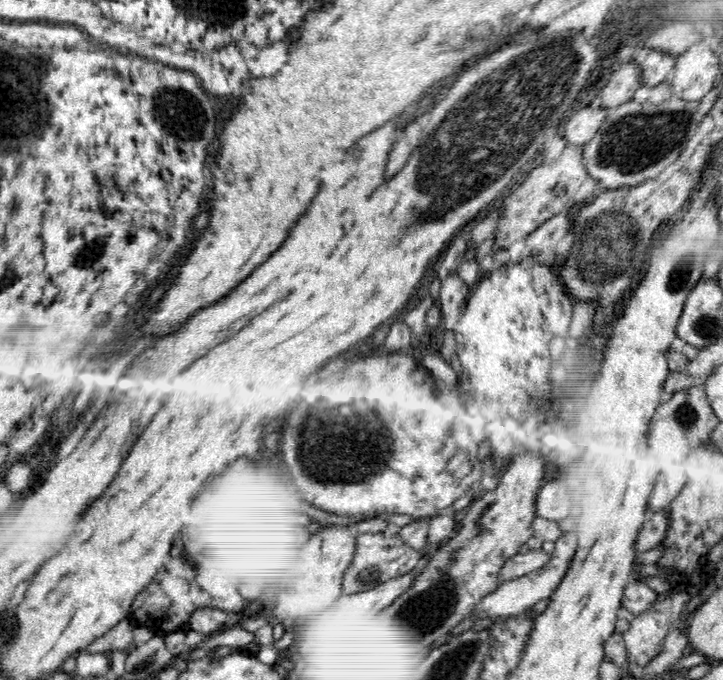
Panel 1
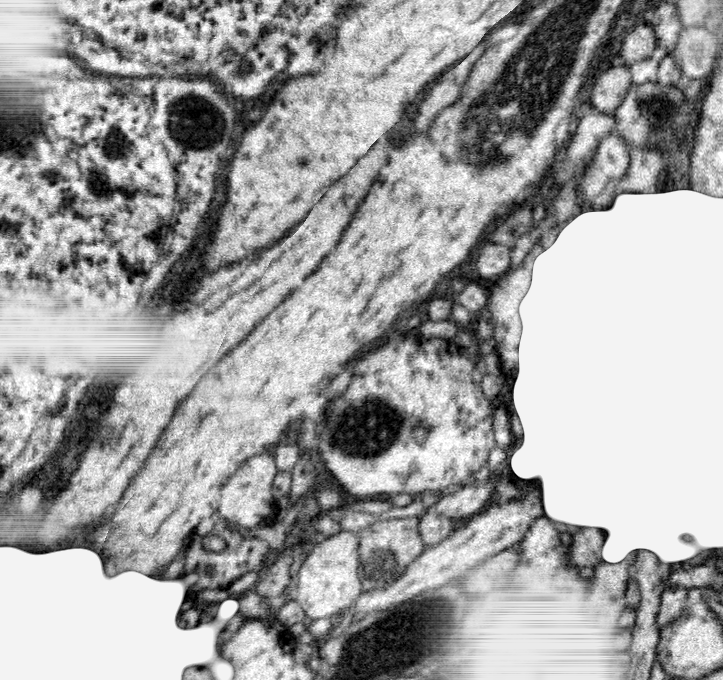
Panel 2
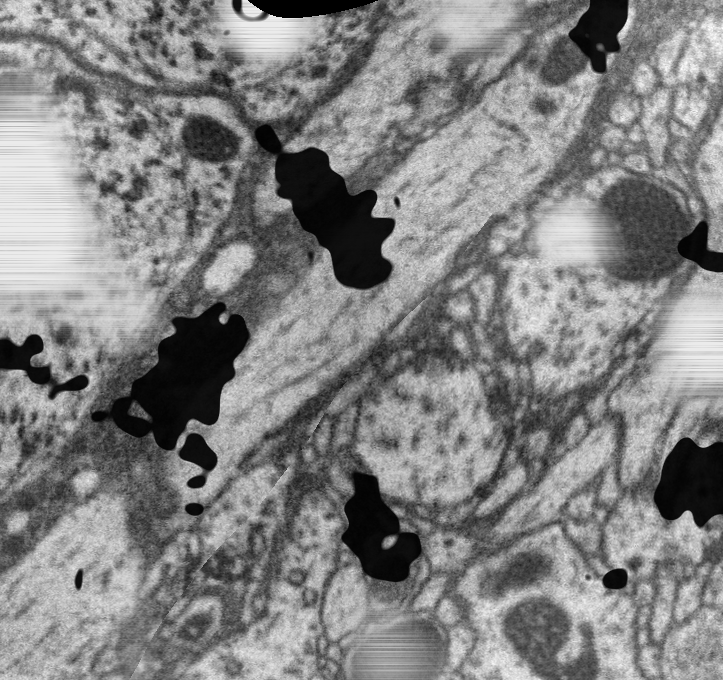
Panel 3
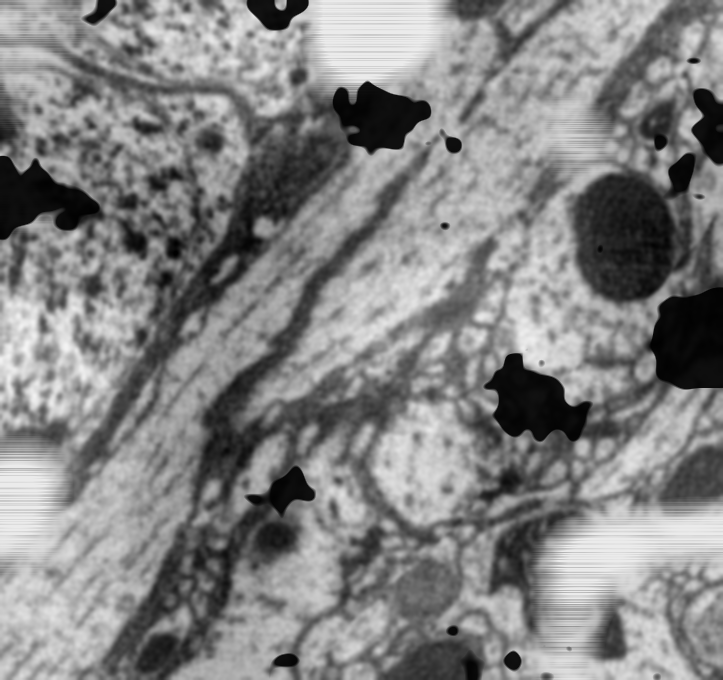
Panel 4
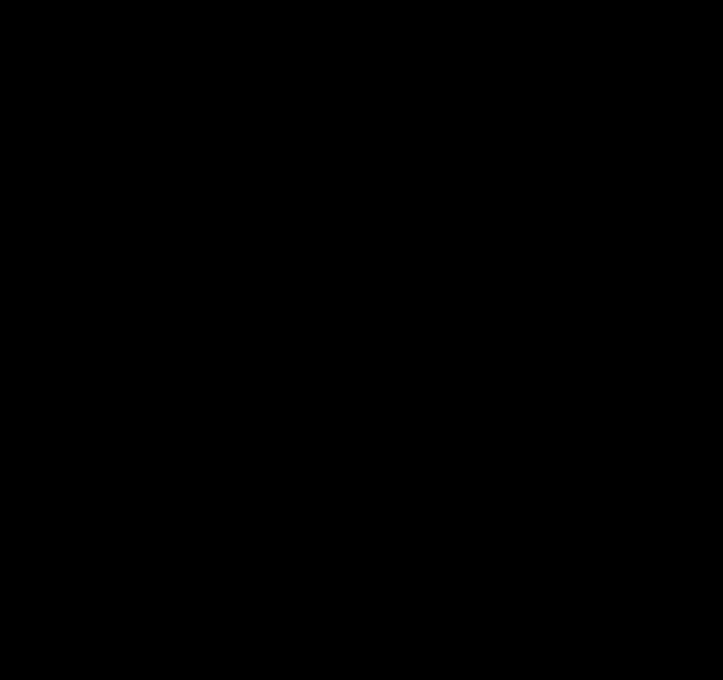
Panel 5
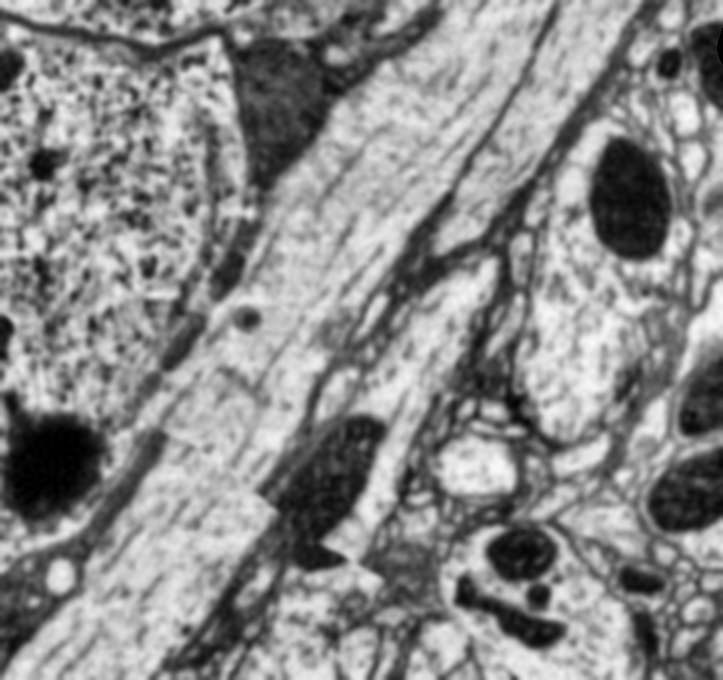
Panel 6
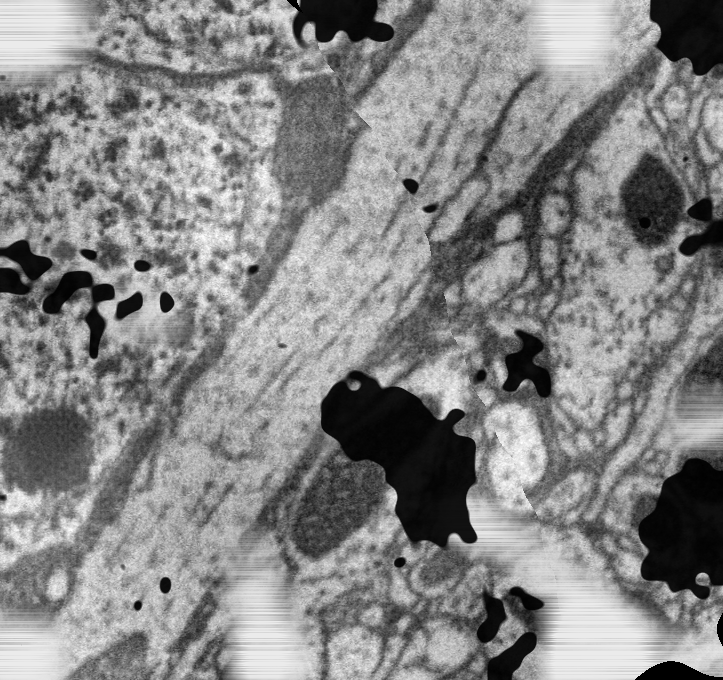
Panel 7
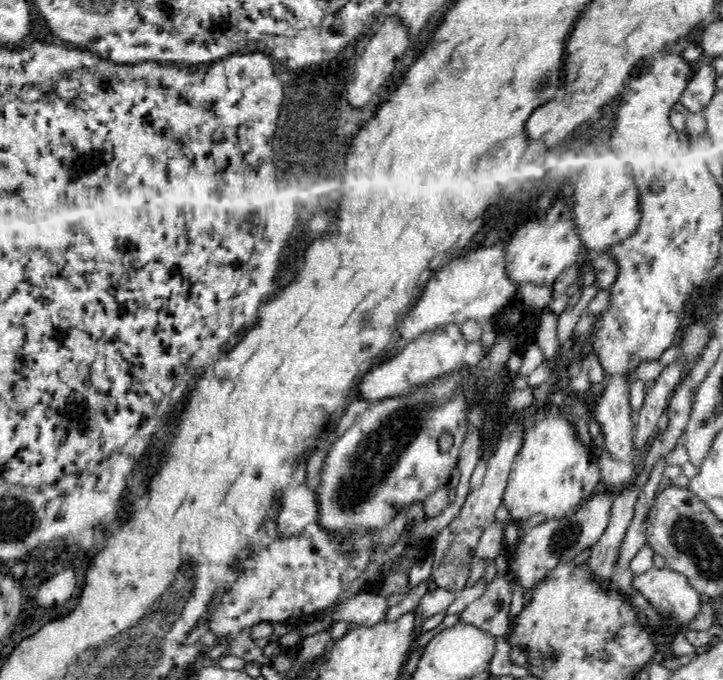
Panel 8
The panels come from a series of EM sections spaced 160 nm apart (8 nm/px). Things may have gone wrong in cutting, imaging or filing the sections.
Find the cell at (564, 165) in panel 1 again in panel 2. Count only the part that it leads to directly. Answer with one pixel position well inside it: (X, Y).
(611, 158)

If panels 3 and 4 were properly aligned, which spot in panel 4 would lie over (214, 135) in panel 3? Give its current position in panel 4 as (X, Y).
(206, 136)

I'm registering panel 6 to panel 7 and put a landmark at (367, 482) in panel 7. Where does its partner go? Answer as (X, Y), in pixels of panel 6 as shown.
(356, 471)

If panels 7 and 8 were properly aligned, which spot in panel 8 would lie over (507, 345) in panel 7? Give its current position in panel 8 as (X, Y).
(525, 356)

